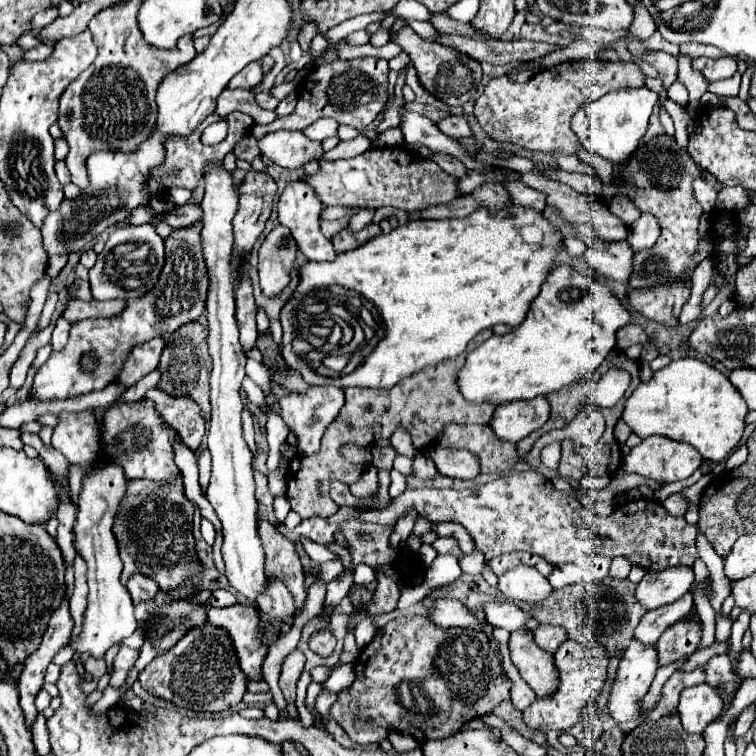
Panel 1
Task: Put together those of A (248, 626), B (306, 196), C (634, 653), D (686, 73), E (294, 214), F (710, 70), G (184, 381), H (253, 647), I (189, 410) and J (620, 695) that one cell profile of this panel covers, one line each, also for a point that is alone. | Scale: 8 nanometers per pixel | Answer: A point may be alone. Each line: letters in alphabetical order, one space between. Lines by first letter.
A H
B E
C J
D
F
G
I

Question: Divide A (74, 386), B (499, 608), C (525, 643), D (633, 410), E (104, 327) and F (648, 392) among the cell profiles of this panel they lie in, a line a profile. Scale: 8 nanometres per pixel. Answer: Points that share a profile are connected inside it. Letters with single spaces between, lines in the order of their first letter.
A E
B
C
D F

